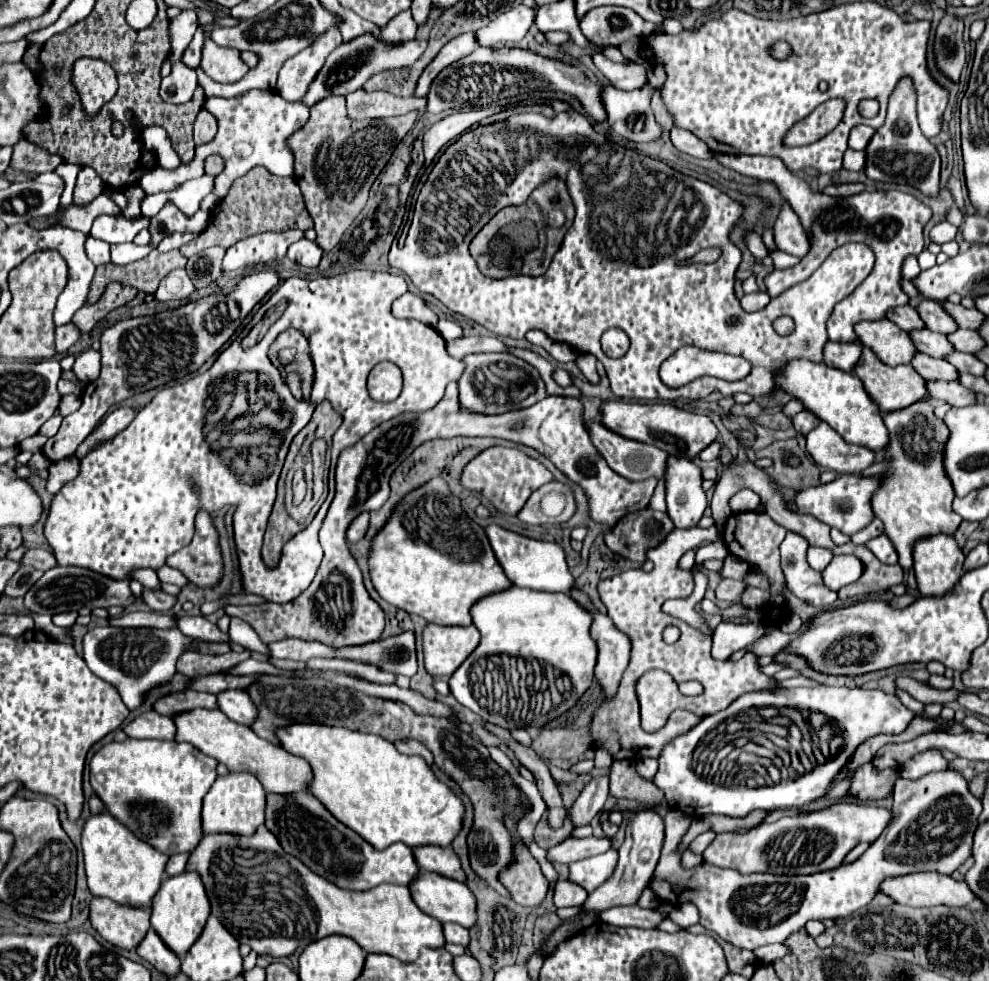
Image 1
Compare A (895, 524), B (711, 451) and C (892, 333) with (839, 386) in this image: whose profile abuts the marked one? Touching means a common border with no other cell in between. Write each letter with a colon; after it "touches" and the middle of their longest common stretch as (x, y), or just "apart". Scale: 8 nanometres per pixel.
A: touches (887, 430)
B: apart
C: apart

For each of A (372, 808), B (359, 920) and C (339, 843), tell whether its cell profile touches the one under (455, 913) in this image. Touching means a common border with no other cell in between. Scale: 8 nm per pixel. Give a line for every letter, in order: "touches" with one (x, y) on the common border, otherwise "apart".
A: apart
B: touches (421, 909)
C: touches (415, 878)

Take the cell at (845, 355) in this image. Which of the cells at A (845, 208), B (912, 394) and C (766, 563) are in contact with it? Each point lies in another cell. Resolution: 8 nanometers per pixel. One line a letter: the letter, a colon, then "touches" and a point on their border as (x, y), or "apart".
A: touches (841, 341)
B: touches (859, 359)
C: apart

